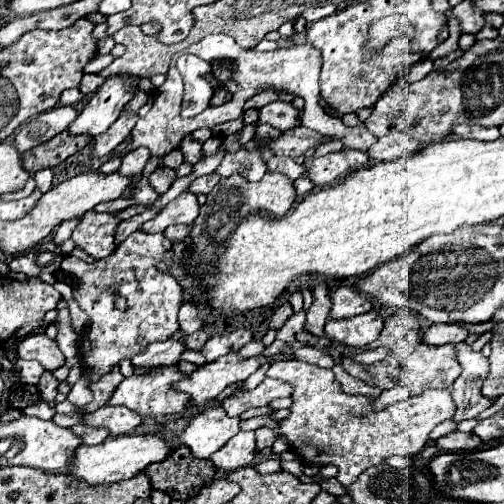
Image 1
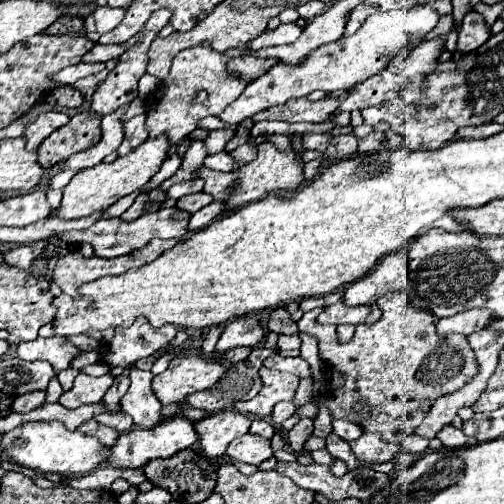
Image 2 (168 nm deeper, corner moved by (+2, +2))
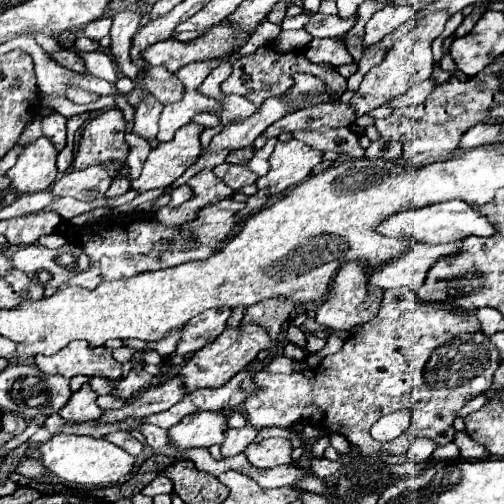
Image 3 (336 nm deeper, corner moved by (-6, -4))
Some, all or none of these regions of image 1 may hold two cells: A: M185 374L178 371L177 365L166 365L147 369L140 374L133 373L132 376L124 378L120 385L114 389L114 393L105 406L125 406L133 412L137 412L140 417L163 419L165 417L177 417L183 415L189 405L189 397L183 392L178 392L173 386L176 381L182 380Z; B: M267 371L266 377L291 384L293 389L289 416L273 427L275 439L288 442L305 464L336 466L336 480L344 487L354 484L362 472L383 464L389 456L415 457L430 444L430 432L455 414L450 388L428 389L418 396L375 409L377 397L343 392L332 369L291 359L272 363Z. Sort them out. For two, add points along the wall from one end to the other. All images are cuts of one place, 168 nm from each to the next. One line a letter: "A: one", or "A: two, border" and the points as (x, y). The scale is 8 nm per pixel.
A: one
B: one

